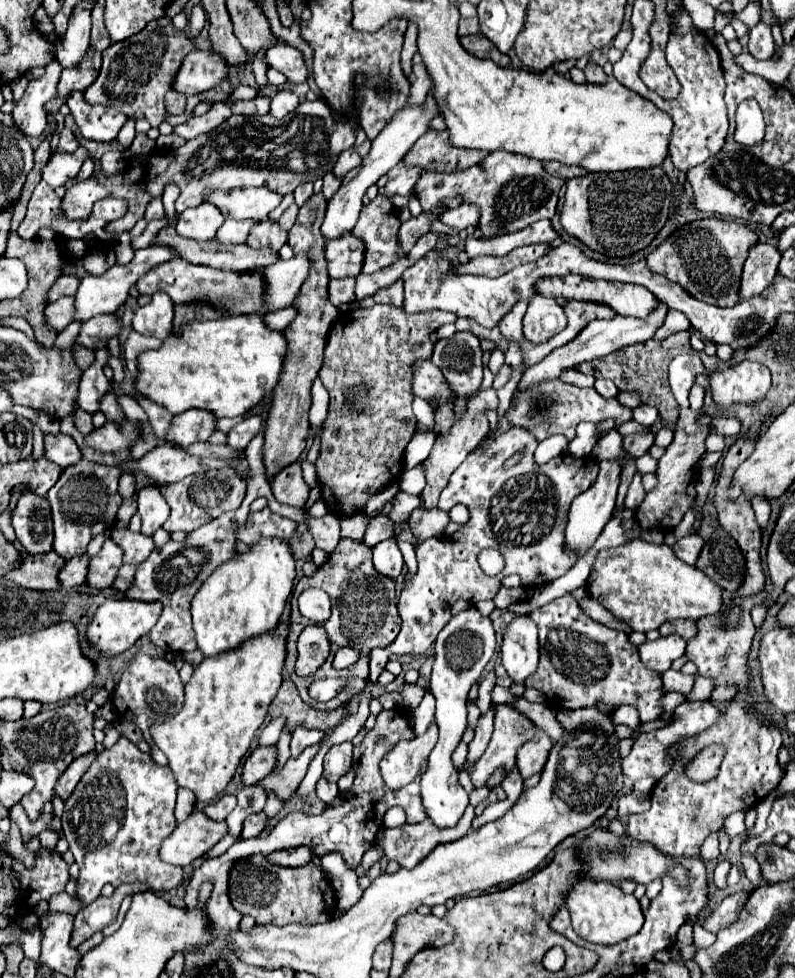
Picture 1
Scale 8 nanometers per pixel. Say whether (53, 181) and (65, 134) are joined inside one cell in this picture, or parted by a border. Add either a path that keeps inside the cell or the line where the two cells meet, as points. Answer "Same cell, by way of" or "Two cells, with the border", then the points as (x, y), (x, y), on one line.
Two cells, with the border (56, 150), (60, 150), (66, 153), (73, 153), (80, 145)

